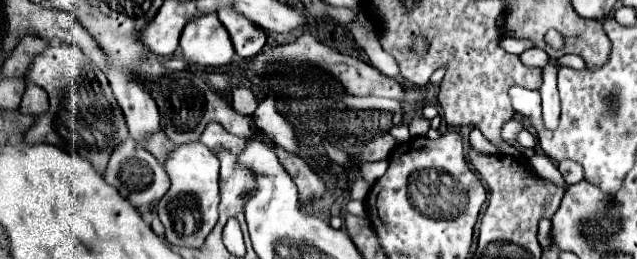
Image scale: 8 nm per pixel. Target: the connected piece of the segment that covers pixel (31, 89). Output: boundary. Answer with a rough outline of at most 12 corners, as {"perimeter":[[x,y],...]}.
{"perimeter":[[27,83],[19,111],[41,115],[49,107],[45,89]]}

